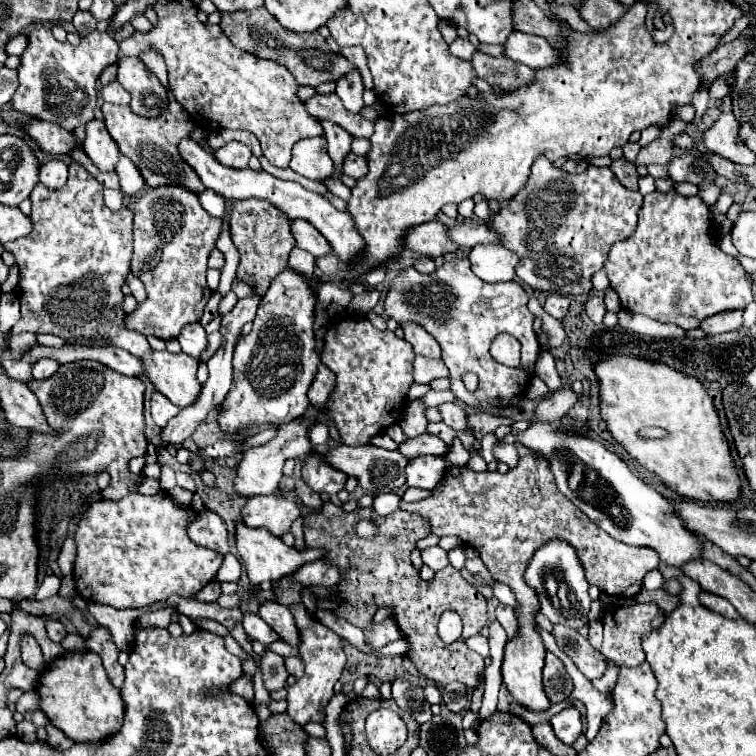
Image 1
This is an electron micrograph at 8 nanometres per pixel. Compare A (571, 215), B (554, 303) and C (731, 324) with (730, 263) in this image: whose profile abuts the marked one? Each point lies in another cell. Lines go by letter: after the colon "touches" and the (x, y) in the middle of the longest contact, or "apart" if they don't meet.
A: touches (629, 236)
B: apart
C: touches (718, 313)

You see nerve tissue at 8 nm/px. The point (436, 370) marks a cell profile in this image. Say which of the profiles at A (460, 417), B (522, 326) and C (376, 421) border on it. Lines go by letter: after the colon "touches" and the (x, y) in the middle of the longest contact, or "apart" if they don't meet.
A: apart
B: touches (446, 366)
C: touches (413, 368)

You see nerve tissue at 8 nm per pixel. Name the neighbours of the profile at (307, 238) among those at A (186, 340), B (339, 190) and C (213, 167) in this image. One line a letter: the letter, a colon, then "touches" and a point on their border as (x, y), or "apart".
A: apart
B: apart
C: touches (316, 230)

